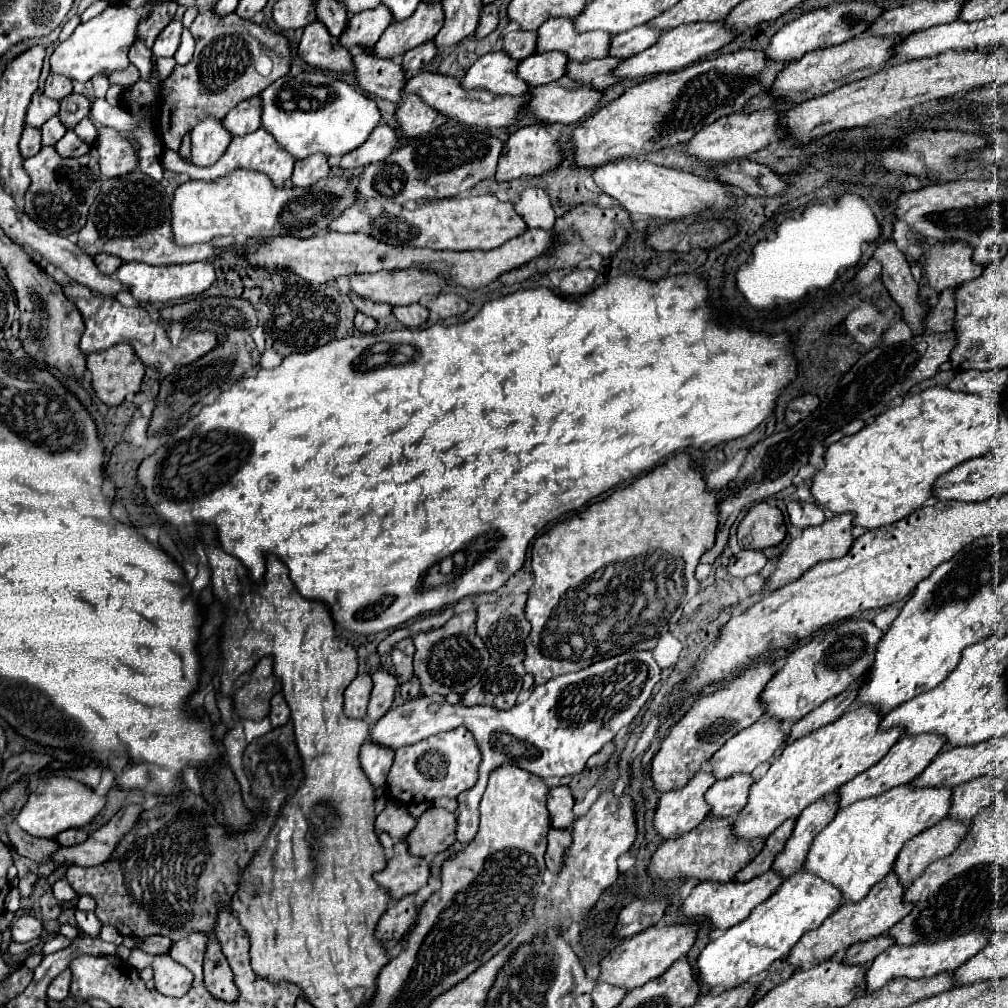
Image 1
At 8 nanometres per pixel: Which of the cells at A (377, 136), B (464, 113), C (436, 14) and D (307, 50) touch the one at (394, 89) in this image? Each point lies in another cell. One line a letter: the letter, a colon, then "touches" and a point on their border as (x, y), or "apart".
A: apart
B: touches (403, 86)
C: touches (381, 58)
D: touches (352, 62)

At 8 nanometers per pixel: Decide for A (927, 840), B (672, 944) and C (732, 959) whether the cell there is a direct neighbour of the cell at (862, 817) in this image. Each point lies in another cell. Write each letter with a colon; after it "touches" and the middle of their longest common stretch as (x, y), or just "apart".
A: touches (911, 839)
B: apart
C: touches (826, 882)

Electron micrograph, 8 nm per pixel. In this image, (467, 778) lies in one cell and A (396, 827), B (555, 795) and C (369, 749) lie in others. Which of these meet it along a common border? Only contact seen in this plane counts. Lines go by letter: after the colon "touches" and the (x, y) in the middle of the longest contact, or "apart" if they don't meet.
A: touches (397, 800)
B: apart
C: touches (389, 769)

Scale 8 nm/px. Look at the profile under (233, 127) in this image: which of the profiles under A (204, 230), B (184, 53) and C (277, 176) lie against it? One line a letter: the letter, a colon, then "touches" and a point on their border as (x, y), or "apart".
A: apart
B: apart
C: touches (246, 133)

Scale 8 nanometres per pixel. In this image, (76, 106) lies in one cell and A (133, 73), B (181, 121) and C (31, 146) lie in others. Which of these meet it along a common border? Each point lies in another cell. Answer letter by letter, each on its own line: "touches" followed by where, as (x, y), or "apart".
A: apart
B: apart
C: apart

